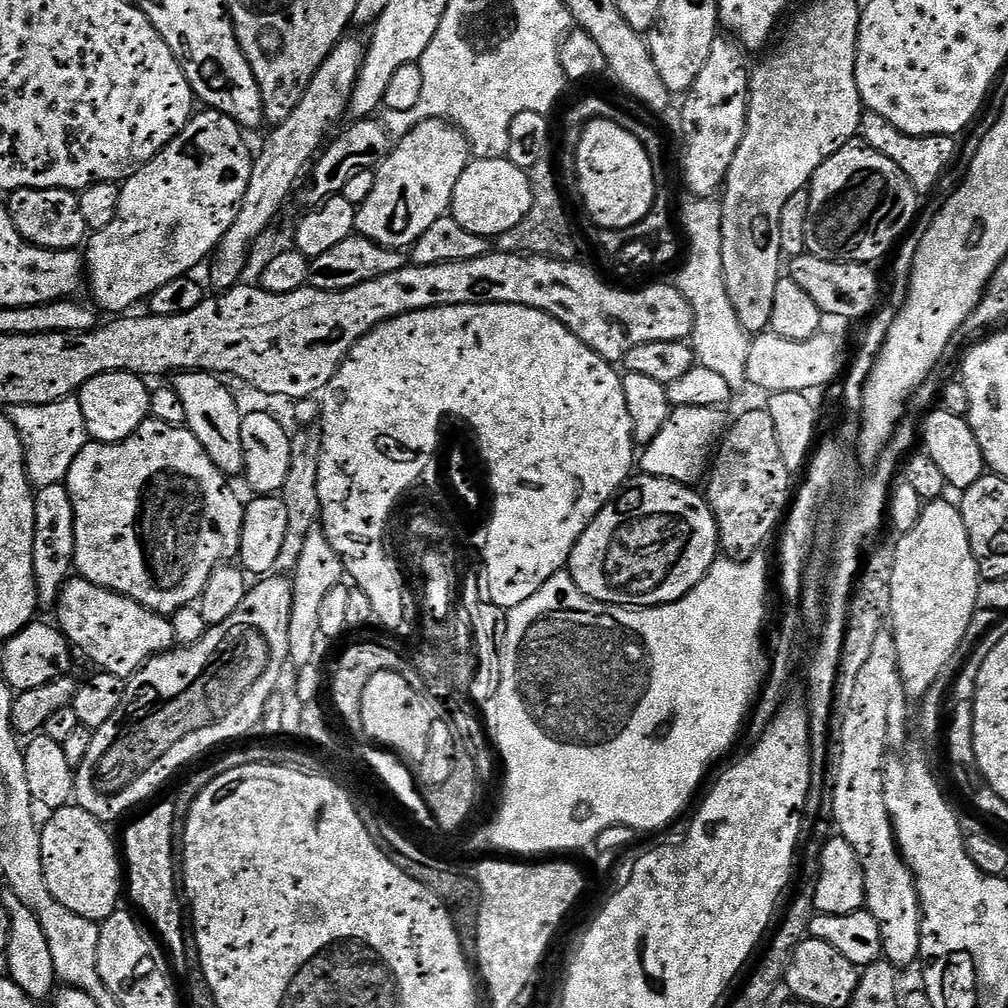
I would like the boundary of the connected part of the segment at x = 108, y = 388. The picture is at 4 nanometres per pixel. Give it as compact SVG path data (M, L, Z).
M107 372L90 378L81 386L78 399L82 406L82 418L86 418L89 437L98 444L117 444L142 426L152 411L152 392L145 381L132 372Z

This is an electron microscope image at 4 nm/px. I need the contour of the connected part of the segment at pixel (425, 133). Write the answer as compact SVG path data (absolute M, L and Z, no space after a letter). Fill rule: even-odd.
M423 120L395 141L388 157L375 169L374 190L356 210L356 232L387 248L411 249L438 218L449 215L454 186L469 162L468 139L461 128L446 120Z

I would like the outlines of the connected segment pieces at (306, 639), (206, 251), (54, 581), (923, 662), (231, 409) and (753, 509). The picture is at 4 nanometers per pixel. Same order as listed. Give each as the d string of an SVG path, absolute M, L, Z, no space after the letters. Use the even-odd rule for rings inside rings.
M317 526L306 534L306 547L302 558L298 558L295 572L291 573L292 609L290 610L290 630L288 631L288 659L293 669L299 670L313 663L316 656L316 640L321 639L318 616L326 594L334 590L345 579L346 573L340 556L330 546L323 527Z
M200 110L189 120L188 125L177 134L169 144L160 151L150 162L143 164L130 179L123 181L120 189L120 201L118 202L118 214L110 226L101 232L92 232L90 239L87 241L86 249L86 288L92 291L91 299L97 308L108 314L124 314L136 303L147 301L148 297L158 290L158 286L166 286L166 282L174 282L174 278L189 275L200 263L207 261L213 255L215 248L220 245L226 230L234 226L234 218L240 209L242 198L246 194L246 186L250 186L250 174L252 173L253 153L248 153L248 144L244 141L245 133L242 131L236 121L231 120L229 116L224 116L220 112L211 110Z
M67 483L55 484L39 489L35 493L34 502L34 574L36 575L36 594L41 605L52 604L56 595L56 620L69 645L77 653L80 652L88 660L96 663L95 667L101 672L109 672L127 681L144 665L147 660L153 660L163 652L169 651L176 644L174 626L167 615L150 610L129 596L106 590L102 586L92 584L89 580L73 578L64 584L64 579L74 568L74 506L70 502Z
M941 498L925 503L920 509L920 517L914 530L903 533L895 541L892 591L892 640L896 643L896 661L900 671L900 682L903 691L915 698L923 698L934 686L938 674L948 668L954 658L962 638L966 638L966 626L970 626L970 618L977 612L978 586L982 579L980 567L972 553L970 538L966 534L966 522L962 518L959 507L955 503L947 504Z
M182 372L175 377L174 387L178 398L186 406L186 427L206 450L206 454L229 478L239 477L244 470L242 450L242 408L236 405L232 392L219 375L211 372ZM221 380L221 381L220 381Z
M752 408L731 421L715 450L707 482L706 499L720 531L719 551L730 560L749 560L761 551L772 527L781 523L794 492L794 476L782 462L774 422L767 410Z

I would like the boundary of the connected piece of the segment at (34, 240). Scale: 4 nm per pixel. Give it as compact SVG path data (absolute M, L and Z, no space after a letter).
M23 188L11 193L7 197L6 203L10 210L10 218L14 218L14 226L18 230L18 234L22 234L22 238L28 244L66 252L79 249L89 239L90 229L86 226L86 218L82 218L79 195L71 188Z

